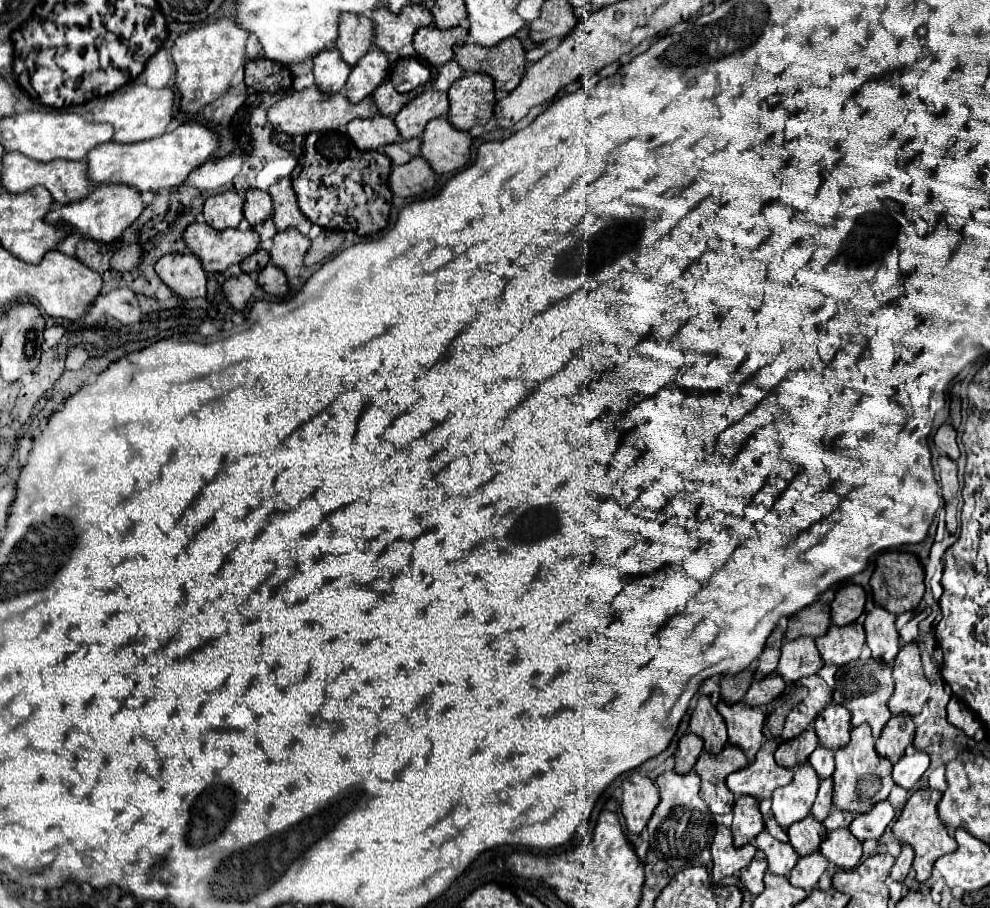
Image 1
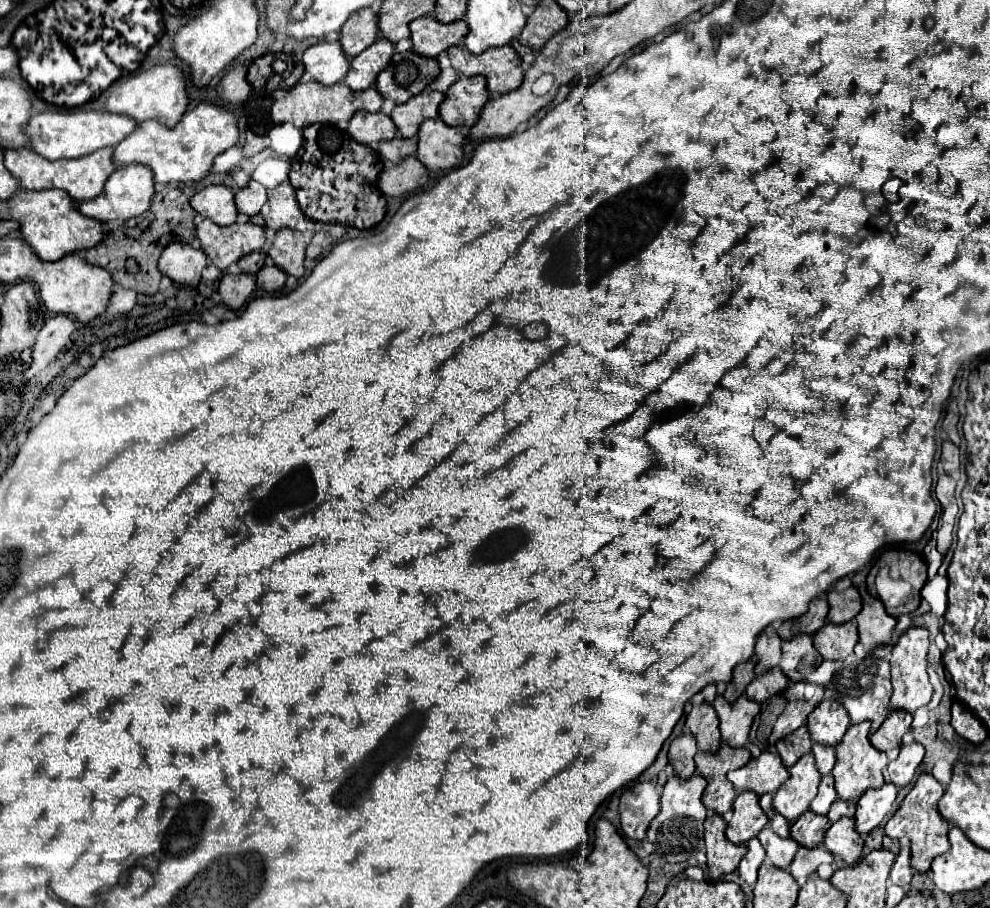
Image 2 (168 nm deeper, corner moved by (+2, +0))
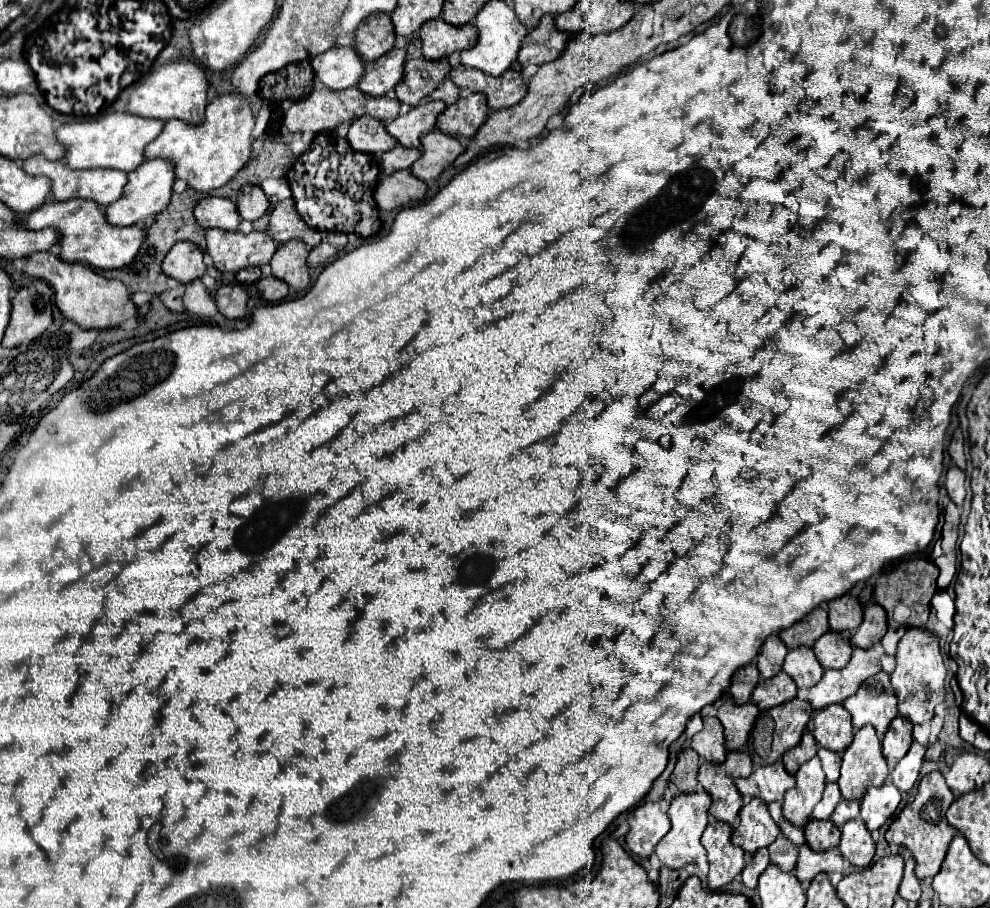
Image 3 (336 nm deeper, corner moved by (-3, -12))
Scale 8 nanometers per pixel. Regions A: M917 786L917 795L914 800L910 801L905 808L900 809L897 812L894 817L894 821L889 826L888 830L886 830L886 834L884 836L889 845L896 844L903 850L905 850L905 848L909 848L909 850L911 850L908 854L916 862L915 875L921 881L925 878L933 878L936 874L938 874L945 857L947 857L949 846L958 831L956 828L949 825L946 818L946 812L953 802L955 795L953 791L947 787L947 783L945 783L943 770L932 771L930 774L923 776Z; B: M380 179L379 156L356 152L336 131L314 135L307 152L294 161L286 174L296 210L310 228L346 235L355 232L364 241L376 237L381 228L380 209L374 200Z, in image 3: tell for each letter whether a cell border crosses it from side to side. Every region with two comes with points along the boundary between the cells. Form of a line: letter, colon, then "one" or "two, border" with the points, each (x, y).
A: one
B: one

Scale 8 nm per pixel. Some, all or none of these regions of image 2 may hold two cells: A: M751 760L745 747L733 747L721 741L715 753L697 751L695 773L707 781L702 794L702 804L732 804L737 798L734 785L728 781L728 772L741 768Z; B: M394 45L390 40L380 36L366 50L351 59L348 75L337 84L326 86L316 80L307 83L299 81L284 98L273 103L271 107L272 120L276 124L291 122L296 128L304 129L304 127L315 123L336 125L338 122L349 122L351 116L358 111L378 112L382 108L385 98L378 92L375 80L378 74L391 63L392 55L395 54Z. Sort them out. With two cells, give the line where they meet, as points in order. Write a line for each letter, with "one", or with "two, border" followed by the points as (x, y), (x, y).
A: one
B: two, border (342, 81), (355, 91), (374, 86)

